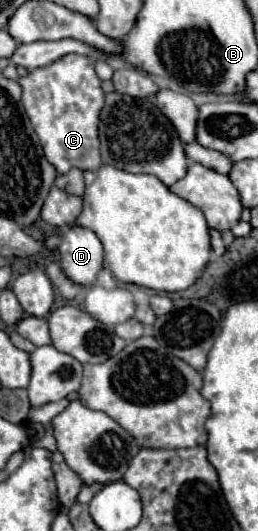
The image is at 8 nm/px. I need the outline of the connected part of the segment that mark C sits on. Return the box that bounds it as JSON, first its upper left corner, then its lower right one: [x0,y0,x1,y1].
[18,54,104,174]

